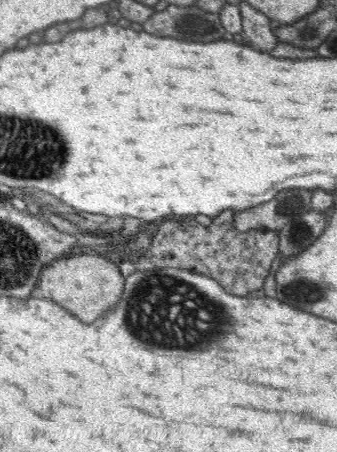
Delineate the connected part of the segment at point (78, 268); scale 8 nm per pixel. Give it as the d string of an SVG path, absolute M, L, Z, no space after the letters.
M78 255L56 261L52 267L44 267L42 279L38 281L40 293L48 299L54 299L54 303L66 307L80 321L92 323L92 319L98 319L100 315L104 315L104 311L112 311L112 307L116 307L116 303L124 295L126 285L126 277L122 275L120 267L104 257L106 255Z

